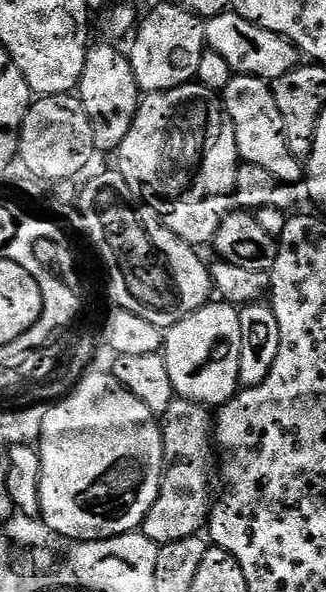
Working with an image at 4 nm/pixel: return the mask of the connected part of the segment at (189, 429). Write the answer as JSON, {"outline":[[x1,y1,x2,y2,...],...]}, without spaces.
{"outline":[[180,399,173,400,171,407,167,407,163,414,160,426,166,452,165,467,161,470,161,486,157,498,151,511,147,511,139,530,159,547,175,543,179,539,196,537,206,528,211,508,209,488,213,485,213,453,215,454,214,442,207,436,210,417,210,410,206,406]]}

